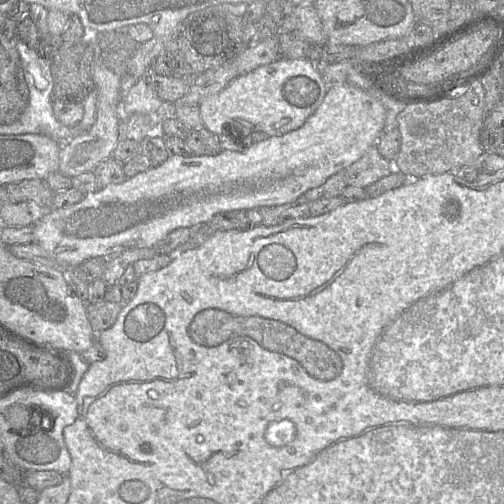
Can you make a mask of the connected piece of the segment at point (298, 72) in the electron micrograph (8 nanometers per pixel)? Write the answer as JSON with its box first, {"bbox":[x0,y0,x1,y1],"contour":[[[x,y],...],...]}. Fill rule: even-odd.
{"bbox":[198,58,326,136],"contour":[[[278,58],[251,72],[238,75],[223,90],[201,101],[198,107],[204,128],[218,136],[234,136],[232,133],[235,129],[247,135],[248,131],[261,131],[268,136],[281,136],[301,127],[321,104],[326,92],[326,85],[315,63],[308,59]]]}

